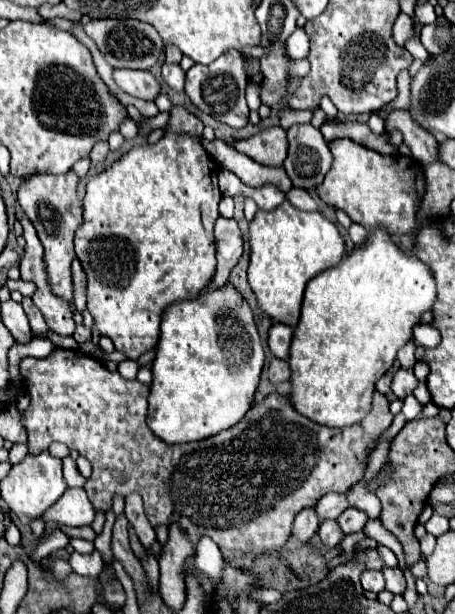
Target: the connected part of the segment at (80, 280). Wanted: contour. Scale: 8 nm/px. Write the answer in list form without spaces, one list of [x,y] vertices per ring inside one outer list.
[[[74,258],[72,262],[72,278],[74,278],[74,302],[78,312],[82,312],[86,308],[86,274],[78,258]]]

